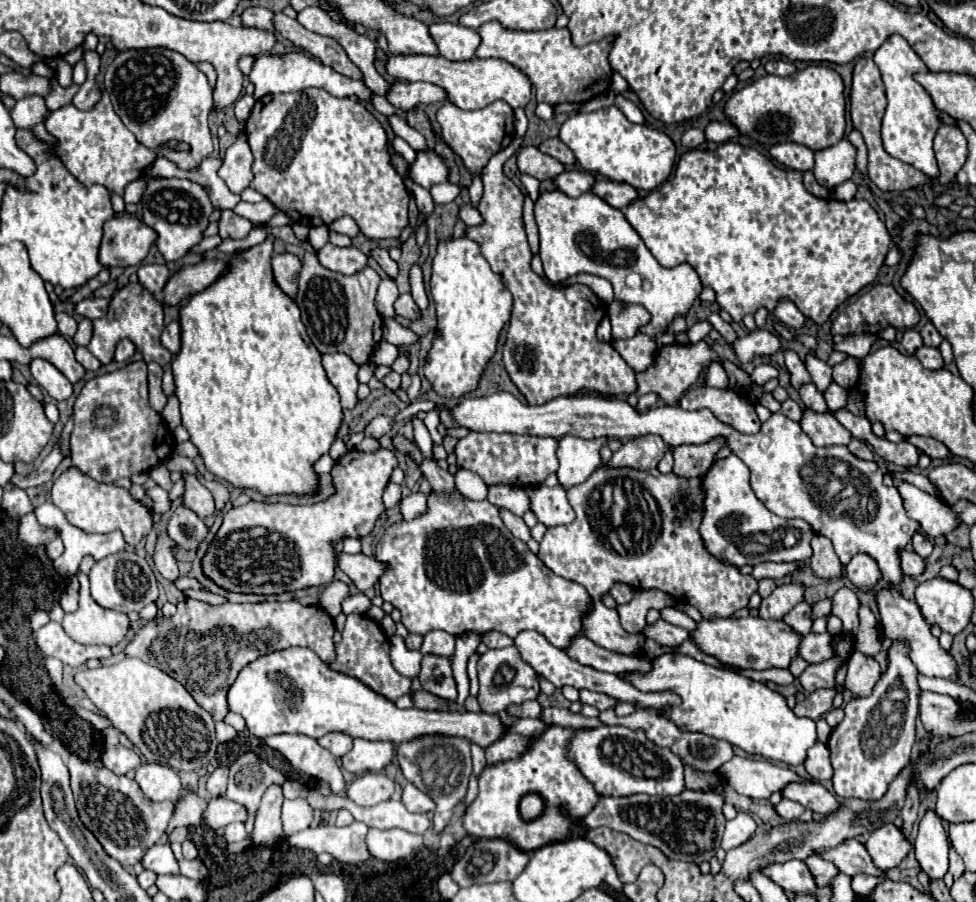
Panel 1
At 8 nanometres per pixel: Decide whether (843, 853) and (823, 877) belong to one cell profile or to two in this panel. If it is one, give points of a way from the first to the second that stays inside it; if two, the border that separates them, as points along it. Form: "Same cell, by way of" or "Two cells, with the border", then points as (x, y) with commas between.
Two cells, with the border (818, 856), (825, 858), (830, 862), (833, 862), (838, 867), (838, 870), (840, 870), (840, 873)

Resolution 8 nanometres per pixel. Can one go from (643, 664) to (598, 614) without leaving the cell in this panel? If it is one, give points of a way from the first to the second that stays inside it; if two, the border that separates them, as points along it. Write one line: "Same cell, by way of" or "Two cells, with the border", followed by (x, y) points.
Two cells, with the border (581, 634), (587, 636), (592, 642), (599, 644), (602, 648), (612, 652), (619, 652), (625, 655), (644, 654)

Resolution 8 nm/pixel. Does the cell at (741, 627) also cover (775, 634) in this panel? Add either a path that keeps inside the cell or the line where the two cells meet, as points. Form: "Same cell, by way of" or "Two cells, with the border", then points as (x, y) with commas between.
Same cell, by way of (765, 623)

